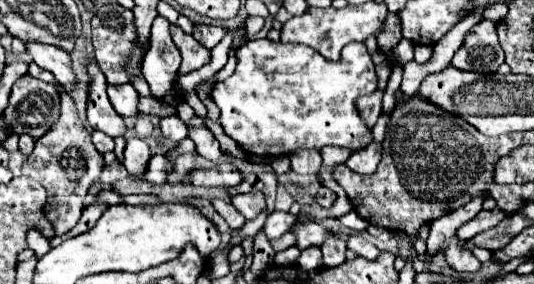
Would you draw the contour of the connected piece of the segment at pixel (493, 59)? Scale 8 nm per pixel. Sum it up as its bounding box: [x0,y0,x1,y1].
[451,20,505,74]

